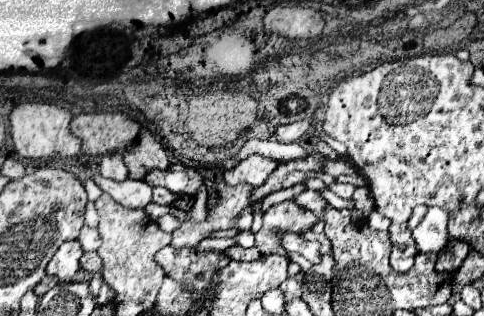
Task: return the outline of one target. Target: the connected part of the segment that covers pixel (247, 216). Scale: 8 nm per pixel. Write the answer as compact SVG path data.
M247 206L239 216L237 216L237 220L235 220L235 228L237 230L241 230L241 232L245 232L245 230L249 230L251 228L251 222L253 222L253 208L251 206Z

